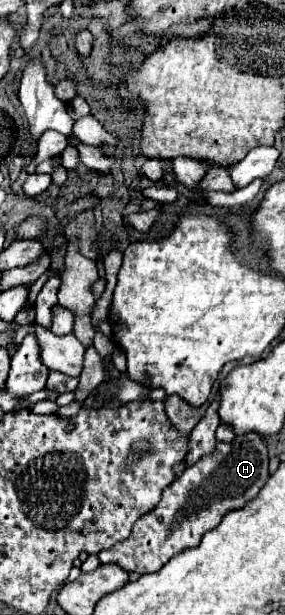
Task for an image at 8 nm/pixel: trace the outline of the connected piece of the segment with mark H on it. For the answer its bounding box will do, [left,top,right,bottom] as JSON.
[98,434,268,574]

